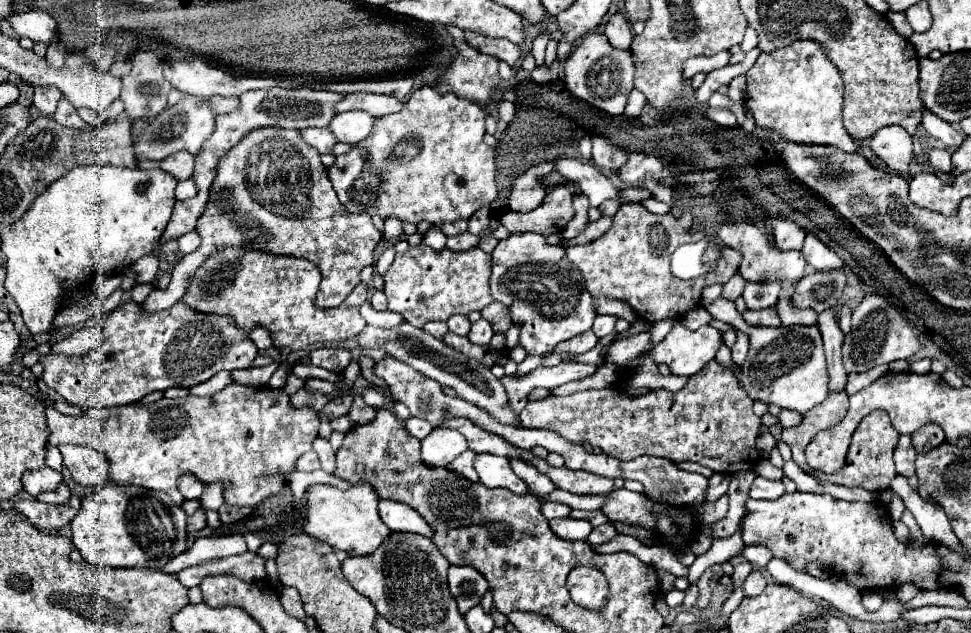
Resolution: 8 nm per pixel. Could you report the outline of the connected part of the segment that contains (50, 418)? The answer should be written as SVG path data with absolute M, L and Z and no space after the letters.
M229 384L213 396L189 400L161 400L149 406L109 406L91 408L81 416L59 414L53 406L45 410L47 426L51 430L49 444L85 444L103 452L111 462L109 478L117 484L135 484L151 490L161 490L171 496L171 500L181 506L183 496L177 492L177 478L181 474L195 474L201 482L225 482L225 502L233 506L259 506L265 498L277 496L283 486L289 484L291 472L295 472L295 462L301 454L311 450L311 442L319 430L317 410L311 406L293 408L291 396L281 388L251 388L241 384Z

